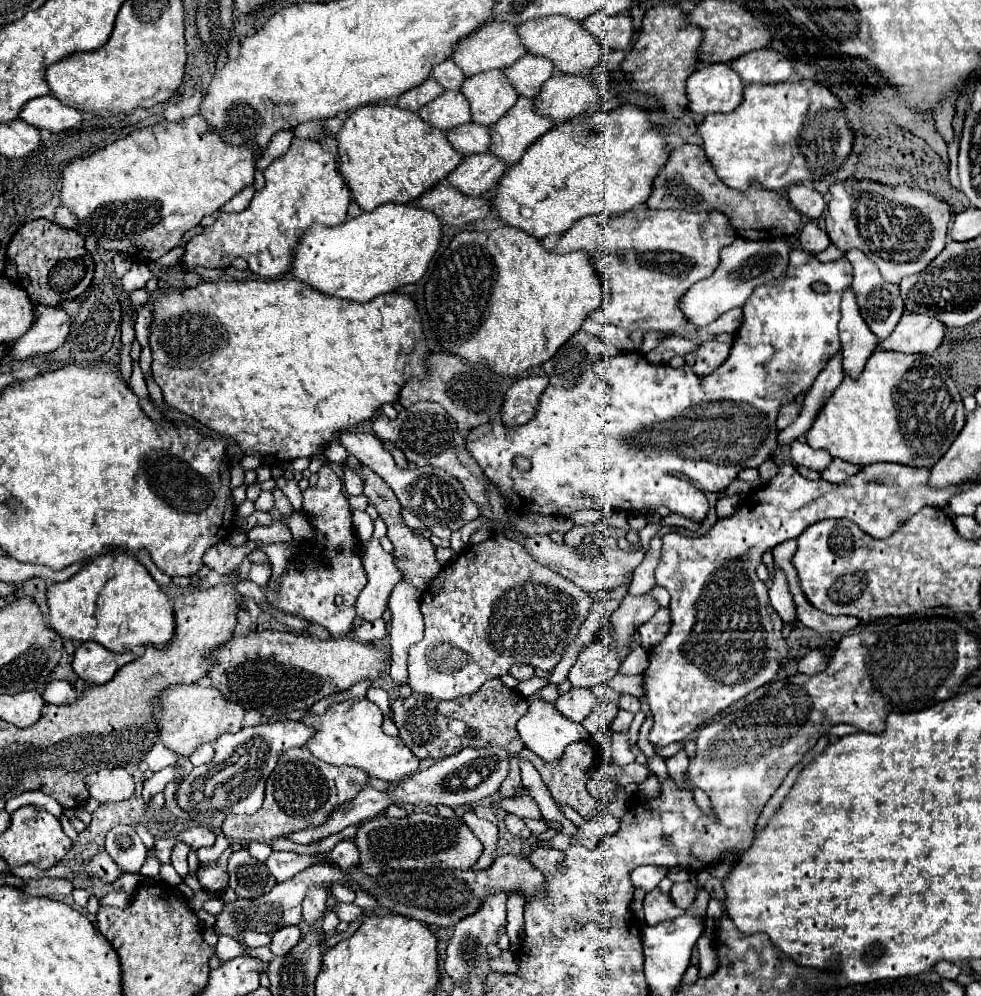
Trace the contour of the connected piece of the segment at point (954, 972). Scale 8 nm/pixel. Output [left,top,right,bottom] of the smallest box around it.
[934,962,960,980]

